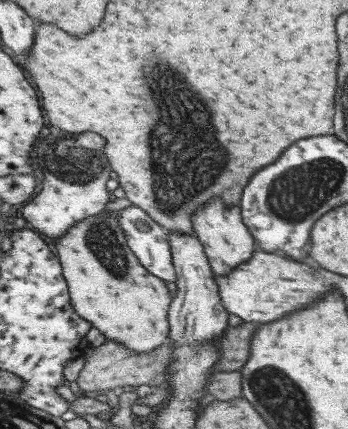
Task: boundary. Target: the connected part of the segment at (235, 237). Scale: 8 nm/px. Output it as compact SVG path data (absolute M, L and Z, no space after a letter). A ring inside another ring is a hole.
M222 199L212 201L210 205L206 205L194 215L194 228L205 245L210 261L213 262L215 275L226 277L234 273L234 269L250 261L258 250L257 238L249 225L246 225L242 205L226 205L226 201Z

